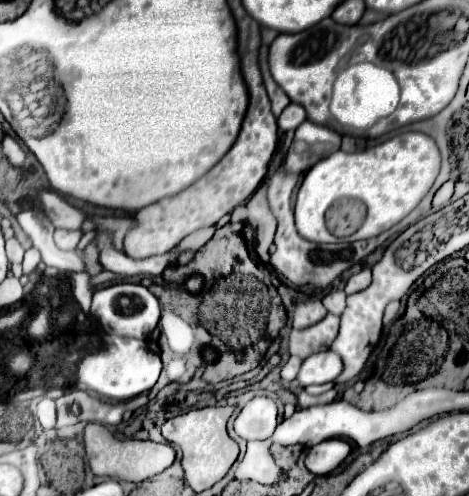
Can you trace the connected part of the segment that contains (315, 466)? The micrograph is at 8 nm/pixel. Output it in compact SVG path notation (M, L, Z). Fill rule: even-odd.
M328 439L314 445L306 455L306 467L314 475L326 475L334 471L350 453L350 445L342 439Z

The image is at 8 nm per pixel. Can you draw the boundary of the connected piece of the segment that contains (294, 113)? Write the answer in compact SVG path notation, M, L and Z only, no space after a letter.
M290 103L282 115L278 117L278 127L282 131L290 131L290 129L296 129L302 121L306 121L306 109L298 103Z

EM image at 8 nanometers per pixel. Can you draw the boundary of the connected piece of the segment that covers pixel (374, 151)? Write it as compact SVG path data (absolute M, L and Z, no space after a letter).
M408 131L366 151L336 151L306 171L296 195L298 233L314 243L370 239L402 221L430 191L440 171L440 151L432 137Z

